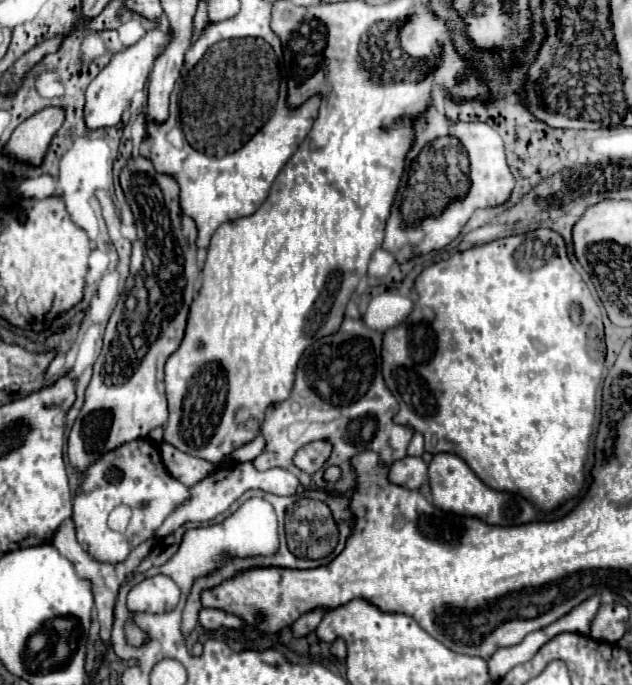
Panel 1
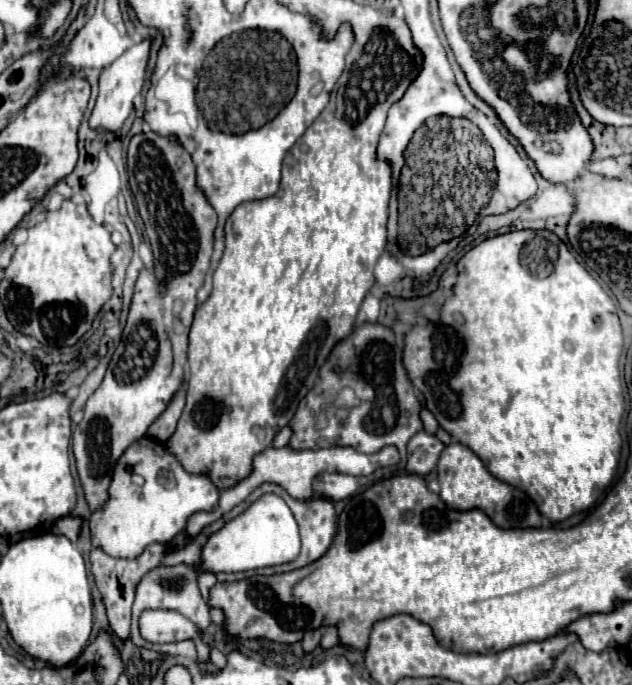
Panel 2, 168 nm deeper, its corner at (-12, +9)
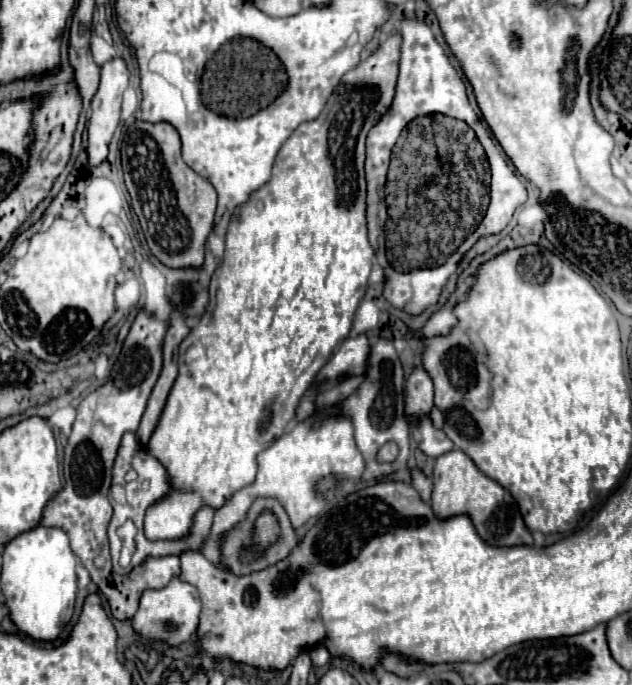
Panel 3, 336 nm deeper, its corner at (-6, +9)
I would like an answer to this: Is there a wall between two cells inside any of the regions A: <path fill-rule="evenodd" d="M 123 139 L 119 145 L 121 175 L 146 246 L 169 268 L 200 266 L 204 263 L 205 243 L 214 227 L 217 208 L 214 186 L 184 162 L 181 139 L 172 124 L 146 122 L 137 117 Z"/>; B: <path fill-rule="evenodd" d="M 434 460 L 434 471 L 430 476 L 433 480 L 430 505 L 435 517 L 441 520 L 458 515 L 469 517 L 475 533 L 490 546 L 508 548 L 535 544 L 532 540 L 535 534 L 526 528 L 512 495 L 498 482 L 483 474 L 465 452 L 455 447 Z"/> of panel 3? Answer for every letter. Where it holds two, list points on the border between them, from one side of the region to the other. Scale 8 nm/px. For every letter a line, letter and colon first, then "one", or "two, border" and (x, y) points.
A: one
B: one

